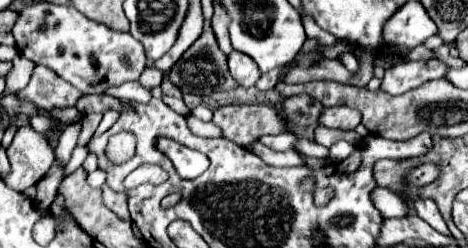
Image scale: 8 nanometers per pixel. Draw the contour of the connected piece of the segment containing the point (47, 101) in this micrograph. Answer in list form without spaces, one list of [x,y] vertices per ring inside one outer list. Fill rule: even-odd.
[[[36,66],[30,84],[24,90],[20,90],[16,96],[32,100],[42,110],[50,110],[50,108],[74,106],[82,94],[52,70]]]

